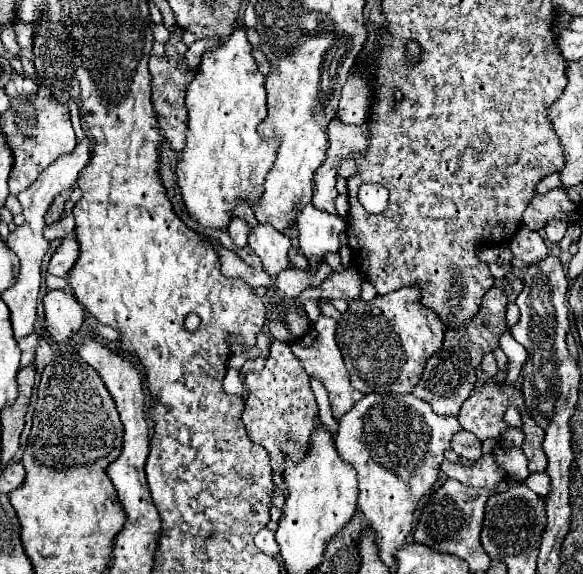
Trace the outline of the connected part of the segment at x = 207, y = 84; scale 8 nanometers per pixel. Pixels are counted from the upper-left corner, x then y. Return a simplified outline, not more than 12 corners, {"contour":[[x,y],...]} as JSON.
{"contour":[[242,24],[188,86],[184,204],[226,228],[258,200],[278,140]]}

